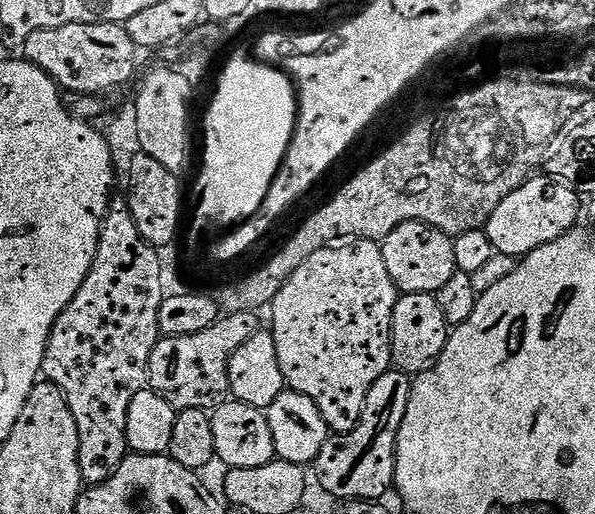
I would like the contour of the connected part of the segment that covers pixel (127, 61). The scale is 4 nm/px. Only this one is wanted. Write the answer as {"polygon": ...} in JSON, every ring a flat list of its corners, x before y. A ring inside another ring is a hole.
{"polygon":[[73,23,56,29,40,29,23,41,20,51,27,63,35,63,44,69,44,73,48,73,48,77,52,77,63,92,101,96,105,96,106,91,124,86,133,77,134,62,140,55,139,48,135,47,132,37,128,37,125,26,120,23]]}

